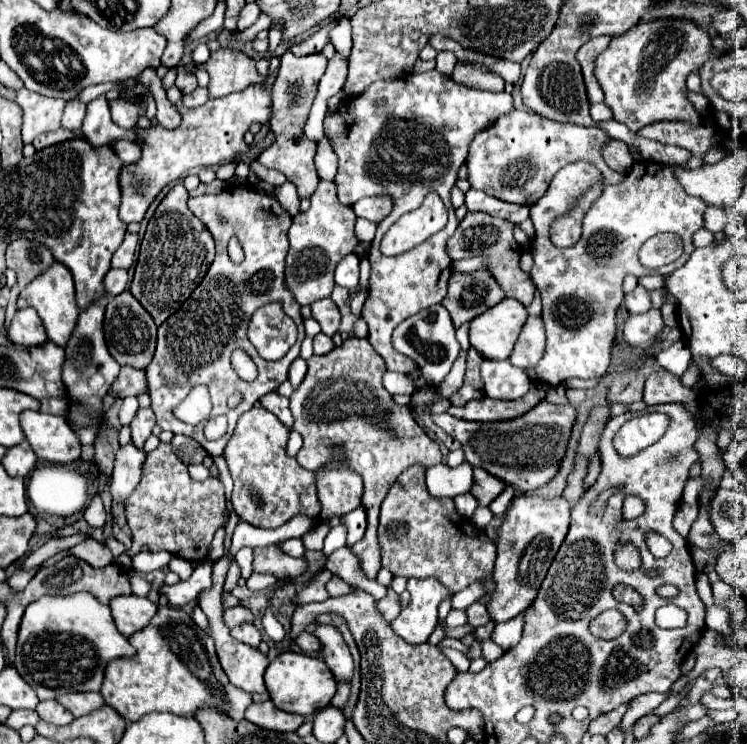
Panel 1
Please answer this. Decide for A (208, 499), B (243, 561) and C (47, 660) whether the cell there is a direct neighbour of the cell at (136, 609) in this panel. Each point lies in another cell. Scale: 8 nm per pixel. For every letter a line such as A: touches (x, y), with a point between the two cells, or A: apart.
A: apart
B: apart
C: touches (115, 622)

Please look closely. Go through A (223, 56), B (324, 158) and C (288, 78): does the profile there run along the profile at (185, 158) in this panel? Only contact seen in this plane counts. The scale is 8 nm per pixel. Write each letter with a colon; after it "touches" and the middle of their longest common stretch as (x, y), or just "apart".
A: touches (235, 91)
B: apart
C: touches (270, 106)

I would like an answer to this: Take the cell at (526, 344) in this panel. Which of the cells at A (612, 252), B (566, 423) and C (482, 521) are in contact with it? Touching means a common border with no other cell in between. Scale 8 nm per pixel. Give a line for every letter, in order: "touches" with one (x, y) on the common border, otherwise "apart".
A: touches (545, 342)
B: apart
C: apart

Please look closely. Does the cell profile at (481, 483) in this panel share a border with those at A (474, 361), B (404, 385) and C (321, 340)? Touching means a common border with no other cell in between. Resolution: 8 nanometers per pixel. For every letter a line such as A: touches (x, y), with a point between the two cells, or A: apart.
A: apart
B: apart
C: apart

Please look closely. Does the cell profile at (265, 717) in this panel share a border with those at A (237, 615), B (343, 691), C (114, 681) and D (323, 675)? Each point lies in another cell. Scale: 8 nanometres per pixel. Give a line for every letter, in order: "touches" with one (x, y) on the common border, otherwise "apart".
A: apart
B: apart
C: touches (246, 709)
D: touches (283, 709)

